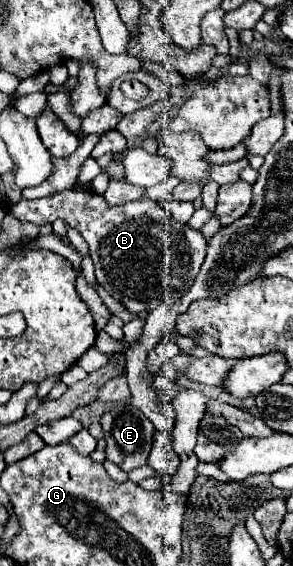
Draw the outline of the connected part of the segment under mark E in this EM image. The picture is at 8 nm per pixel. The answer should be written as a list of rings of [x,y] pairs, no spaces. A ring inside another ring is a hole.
[[[118,405],[118,407],[104,413],[102,429],[104,429],[104,439],[108,443],[106,457],[112,463],[116,463],[124,471],[132,471],[136,467],[146,465],[146,459],[154,447],[156,427],[154,427],[154,423],[150,423],[150,419],[146,419],[142,415],[142,411],[138,411],[136,407],[130,407],[130,405]]]

